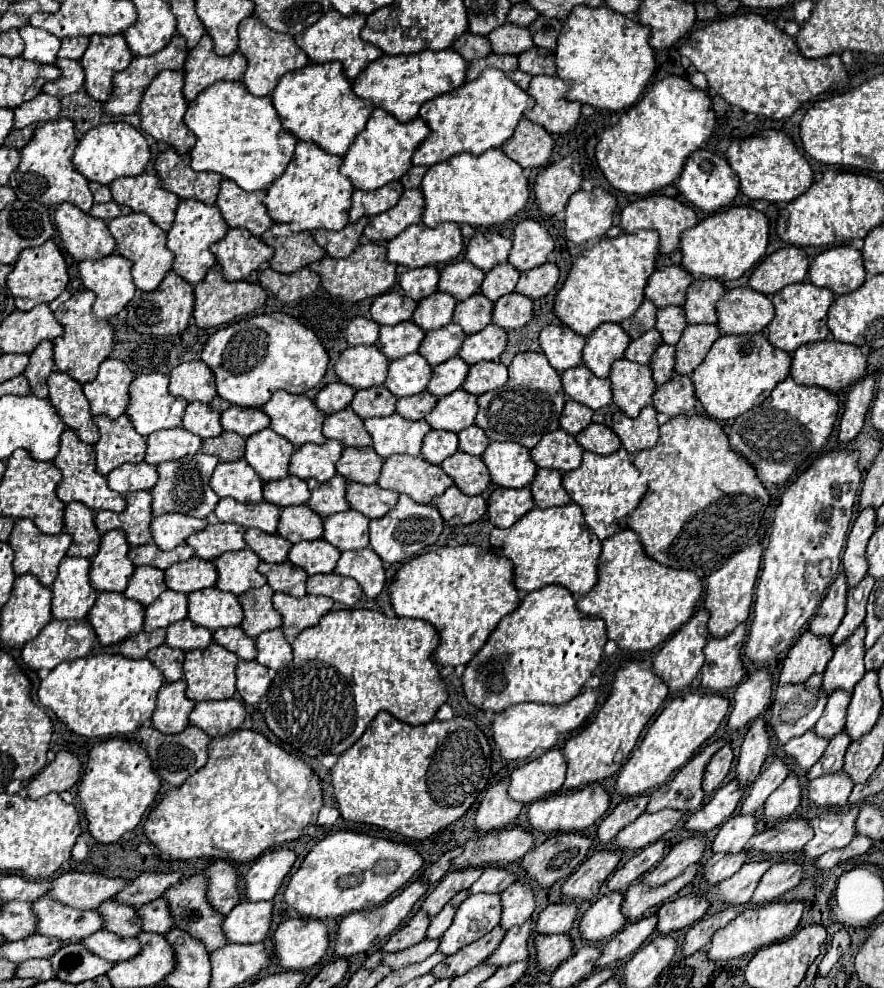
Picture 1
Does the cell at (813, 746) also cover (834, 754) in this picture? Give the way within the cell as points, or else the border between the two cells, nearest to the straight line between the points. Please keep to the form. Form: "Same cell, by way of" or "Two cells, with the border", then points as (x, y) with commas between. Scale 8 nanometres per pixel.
Two cells, with the border (804, 775), (821, 759), (825, 749), (828, 747), (829, 740)

